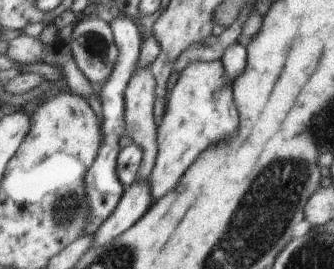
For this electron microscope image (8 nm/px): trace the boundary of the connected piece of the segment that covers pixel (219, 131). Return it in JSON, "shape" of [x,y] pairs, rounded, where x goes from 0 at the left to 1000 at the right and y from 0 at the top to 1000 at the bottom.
{"shape":[[[662,219],[581,227],[542,271],[506,357],[506,394],[476,468],[476,576],[452,651],[458,725],[473,736],[533,699],[545,654],[593,595],[605,558],[695,506],[713,476],[713,416],[695,372],[695,320]]]}

